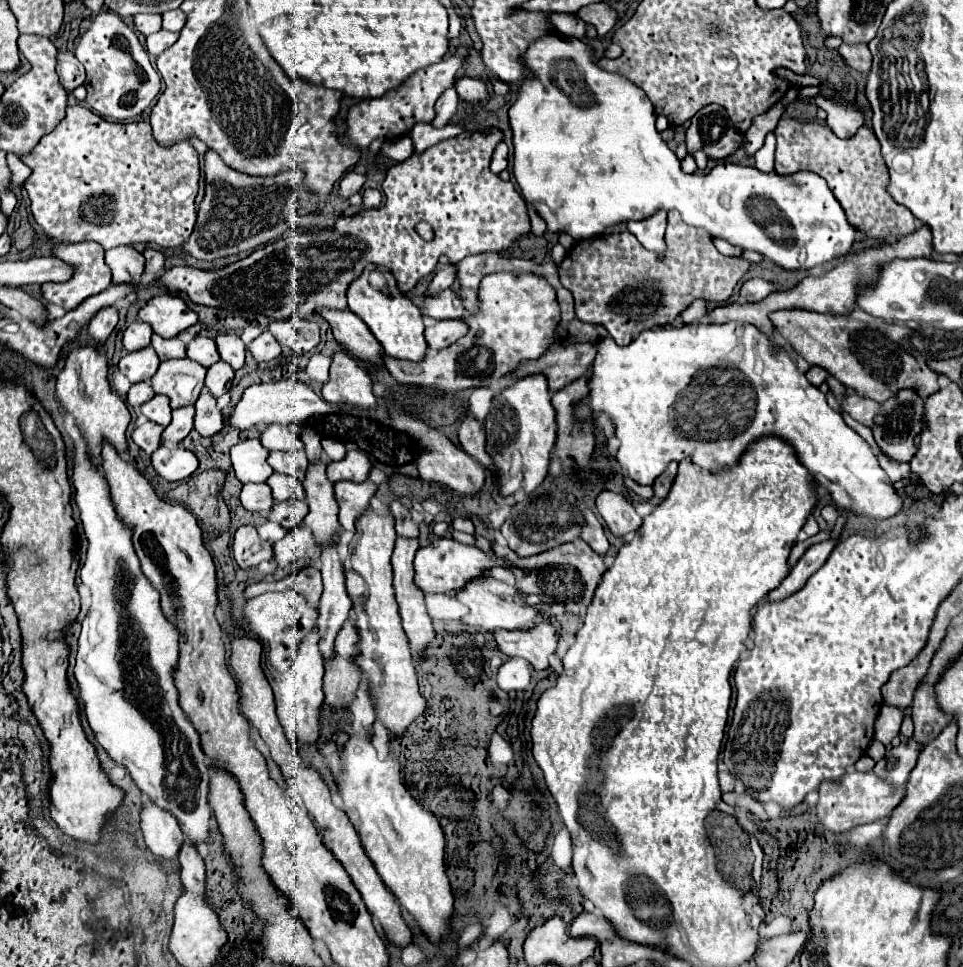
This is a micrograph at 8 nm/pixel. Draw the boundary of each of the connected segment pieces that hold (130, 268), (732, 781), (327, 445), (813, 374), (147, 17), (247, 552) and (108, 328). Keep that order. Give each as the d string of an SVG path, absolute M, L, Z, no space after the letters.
M117 246L105 252L105 262L113 272L113 284L117 282L135 282L143 274L143 254L137 252L133 246Z
M719 772L718 779L722 793L732 792L735 790L736 779L729 772Z
M323 438L321 446L323 446L323 452L329 456L329 460L341 460L347 452L339 440L331 440L331 438Z
M811 366L805 376L807 376L807 380L809 380L813 386L821 386L821 384L825 382L825 378L827 378L827 372L825 372L821 366Z
M135 14L133 18L135 18L135 28L145 36L161 30L161 16L159 14Z
M241 526L233 538L233 558L239 568L253 568L263 560L273 558L271 542L261 540L255 526Z
M103 308L103 312L97 312L95 318L91 318L87 332L95 340L95 344L99 344L99 346L105 344L105 340L117 326L117 320L119 320L117 308Z

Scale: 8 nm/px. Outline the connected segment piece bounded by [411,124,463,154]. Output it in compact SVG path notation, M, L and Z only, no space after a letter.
M415 124L415 128L411 130L415 154L421 154L423 150L427 150L447 138L453 138L459 132L463 132L463 128L459 124L447 124L445 128L433 128L431 124Z

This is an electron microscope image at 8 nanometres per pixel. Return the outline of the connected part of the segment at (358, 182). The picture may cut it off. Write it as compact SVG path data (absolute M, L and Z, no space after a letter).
M347 172L347 174L345 174L341 180L339 180L337 196L339 196L339 198L343 198L343 200L351 198L353 194L357 194L357 192L361 190L363 182L365 182L365 176L355 174L355 172Z

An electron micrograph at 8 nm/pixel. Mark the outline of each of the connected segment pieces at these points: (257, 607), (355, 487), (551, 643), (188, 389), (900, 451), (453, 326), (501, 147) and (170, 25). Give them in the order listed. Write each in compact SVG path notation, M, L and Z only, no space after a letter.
M283 590L249 598L243 606L243 616L249 624L249 632L269 644L269 670L273 676L279 676L287 670L287 662L295 658L301 640L313 630L317 610L295 590Z
M365 480L361 484L357 482L337 482L335 484L335 500L339 504L339 522L345 530L355 532L357 520L365 514L369 500L375 496L377 484L371 480Z
M537 622L535 628L525 628L525 630L495 630L493 638L505 656L521 656L527 662L531 662L535 666L535 670L547 668L549 666L547 658L557 648L557 634L549 622Z
M189 358L181 360L163 360L159 370L151 378L151 386L155 394L165 394L171 400L171 408L181 408L187 404L195 404L207 368L195 364Z
M903 390L895 400L883 402L871 428L879 448L899 462L909 462L915 454L913 436L921 432L921 414L923 398L911 390Z
M423 316L425 324L424 336L427 340L427 344L431 348L445 348L449 344L453 344L455 340L459 340L461 336L467 334L469 326L463 318L457 318L457 320L434 320L427 316Z
M505 142L497 144L497 148L495 148L495 152L493 152L493 158L491 158L491 170L493 170L495 174L499 174L499 172L503 172L503 170L507 168L507 154L509 154L507 144L505 144Z
M171 10L171 12L165 12L163 14L163 28L165 30L171 30L171 32L179 32L183 26L185 26L185 12L183 10Z

